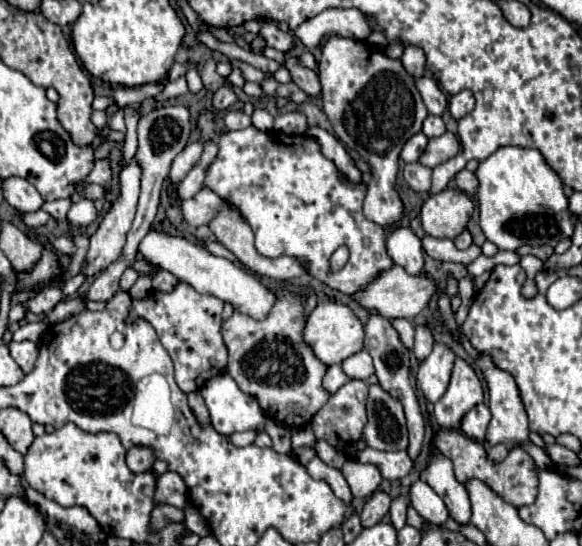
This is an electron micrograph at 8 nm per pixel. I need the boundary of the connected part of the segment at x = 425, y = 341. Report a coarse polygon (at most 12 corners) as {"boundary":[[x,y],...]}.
{"boundary":[[426,325],[416,327],[412,353],[418,363],[428,357],[434,339]]}

